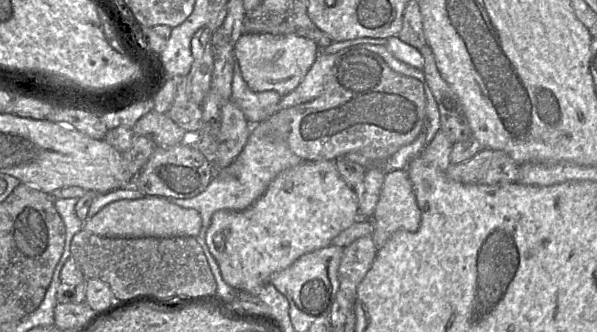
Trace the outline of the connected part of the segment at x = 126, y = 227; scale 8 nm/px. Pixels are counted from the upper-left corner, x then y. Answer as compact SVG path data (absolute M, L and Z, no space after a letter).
M145 196L140 199L114 201L102 208L95 216L84 222L84 229L101 237L196 237L202 227L202 218L195 209L182 208L166 197Z

